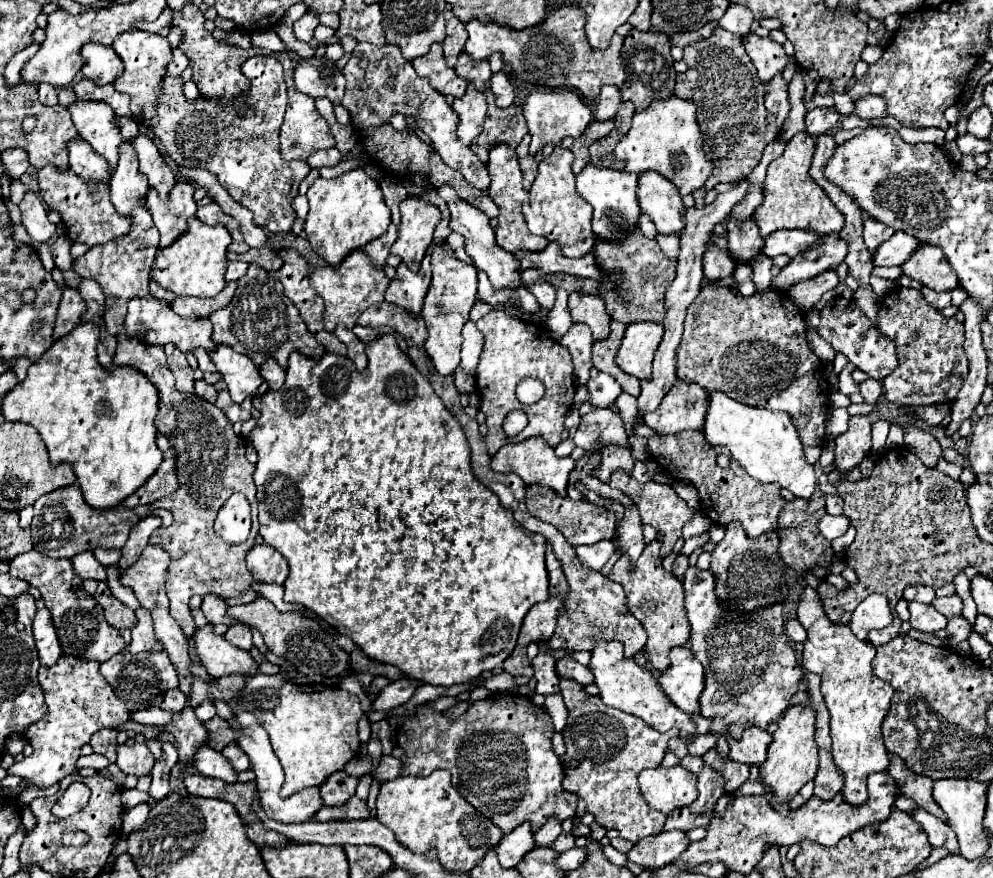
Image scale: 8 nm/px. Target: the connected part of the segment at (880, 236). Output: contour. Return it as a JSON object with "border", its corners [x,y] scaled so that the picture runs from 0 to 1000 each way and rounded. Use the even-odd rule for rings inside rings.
{"border":[[[878,247],[870,249],[868,256],[870,256],[870,277],[876,284],[876,288],[878,288],[878,284],[882,279],[886,279],[886,274],[892,274],[900,265],[900,261],[894,261],[890,254],[886,254],[886,252],[878,249]]]}

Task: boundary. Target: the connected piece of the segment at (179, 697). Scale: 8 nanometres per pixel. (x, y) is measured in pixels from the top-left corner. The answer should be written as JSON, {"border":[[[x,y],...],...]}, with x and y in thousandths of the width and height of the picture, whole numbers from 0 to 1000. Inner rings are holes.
{"border":[[[169,785],[161,805],[169,810],[183,810],[187,805],[187,792],[181,785]]]}

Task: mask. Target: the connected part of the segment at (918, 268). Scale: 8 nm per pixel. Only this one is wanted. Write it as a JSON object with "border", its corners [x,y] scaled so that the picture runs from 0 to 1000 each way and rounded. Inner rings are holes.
{"border":[[[928,277],[906,304],[910,313],[931,322],[941,331],[955,331],[965,327],[965,315],[963,311],[959,311],[947,281]]]}

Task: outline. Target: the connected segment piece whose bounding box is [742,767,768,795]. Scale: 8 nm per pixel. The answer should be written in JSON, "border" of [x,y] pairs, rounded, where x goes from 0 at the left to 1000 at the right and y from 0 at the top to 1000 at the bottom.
{"border":[[[757,874],[757,883],[753,885],[753,890],[747,894],[747,903],[749,905],[767,905],[767,903],[771,903],[773,901],[773,896],[765,890],[765,885],[763,885],[763,874]]]}

